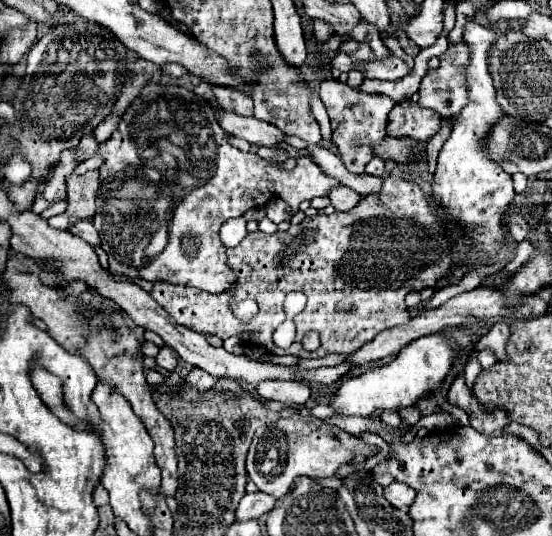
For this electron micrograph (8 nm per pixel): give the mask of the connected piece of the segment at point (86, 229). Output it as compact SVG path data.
M77 221L71 229L69 229L73 235L79 235L79 237L83 237L91 247L97 247L97 245L101 245L101 239L99 239L99 233L97 233L97 229L93 227L93 223L91 221Z

